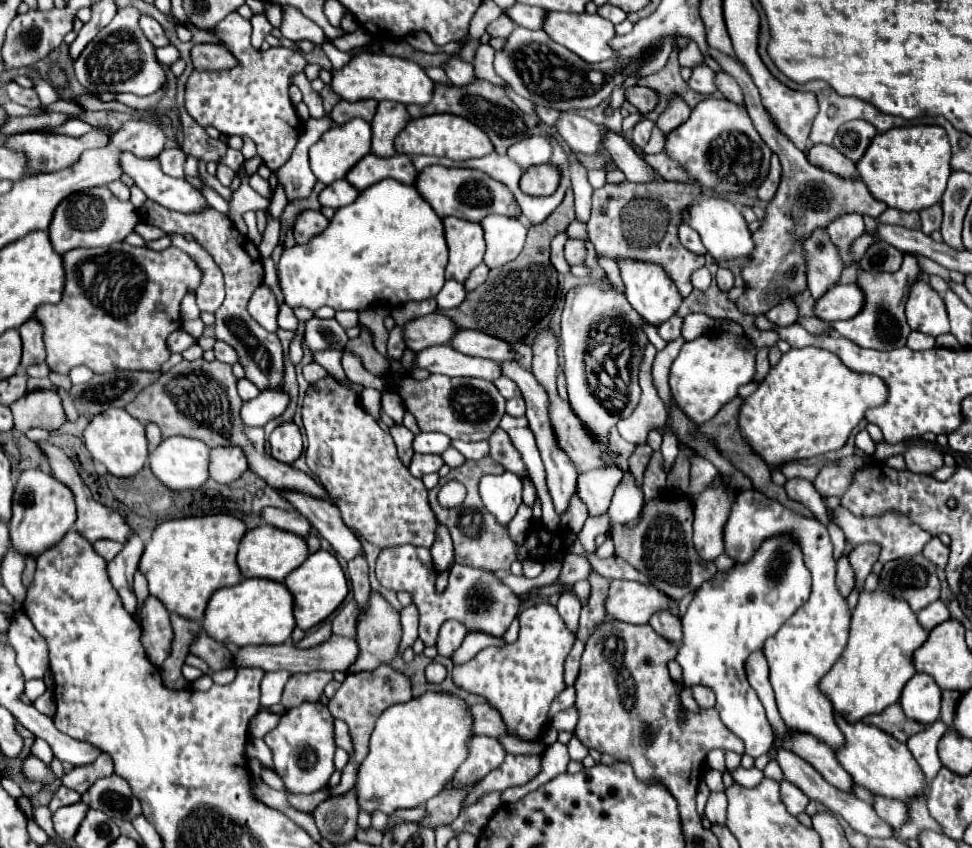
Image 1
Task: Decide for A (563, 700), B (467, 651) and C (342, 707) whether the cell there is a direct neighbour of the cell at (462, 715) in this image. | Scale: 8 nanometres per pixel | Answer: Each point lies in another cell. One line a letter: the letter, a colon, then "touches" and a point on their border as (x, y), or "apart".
A: apart
B: apart
C: touches (371, 735)

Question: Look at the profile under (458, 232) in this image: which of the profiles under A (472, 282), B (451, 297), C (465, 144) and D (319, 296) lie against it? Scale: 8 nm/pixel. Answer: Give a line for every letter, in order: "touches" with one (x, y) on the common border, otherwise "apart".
A: touches (470, 272)
B: touches (455, 280)
C: apart
D: touches (447, 248)

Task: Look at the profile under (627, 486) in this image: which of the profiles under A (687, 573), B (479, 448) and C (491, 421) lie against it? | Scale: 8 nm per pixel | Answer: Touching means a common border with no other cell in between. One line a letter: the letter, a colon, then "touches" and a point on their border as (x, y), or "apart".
A: touches (613, 528)
B: apart
C: apart

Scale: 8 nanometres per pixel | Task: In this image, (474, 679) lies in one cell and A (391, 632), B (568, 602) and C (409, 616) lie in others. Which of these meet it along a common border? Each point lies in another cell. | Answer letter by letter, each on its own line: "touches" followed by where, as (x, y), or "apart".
A: apart
B: touches (564, 622)
C: apart

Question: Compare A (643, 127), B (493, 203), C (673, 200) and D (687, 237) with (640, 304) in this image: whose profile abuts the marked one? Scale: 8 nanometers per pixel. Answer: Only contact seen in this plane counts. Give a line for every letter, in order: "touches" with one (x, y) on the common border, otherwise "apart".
A: apart
B: apart
C: touches (660, 267)
D: apart

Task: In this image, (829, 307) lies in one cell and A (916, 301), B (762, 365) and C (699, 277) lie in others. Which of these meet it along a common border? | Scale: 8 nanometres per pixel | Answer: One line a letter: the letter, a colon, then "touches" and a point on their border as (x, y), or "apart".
A: apart
B: apart
C: apart

